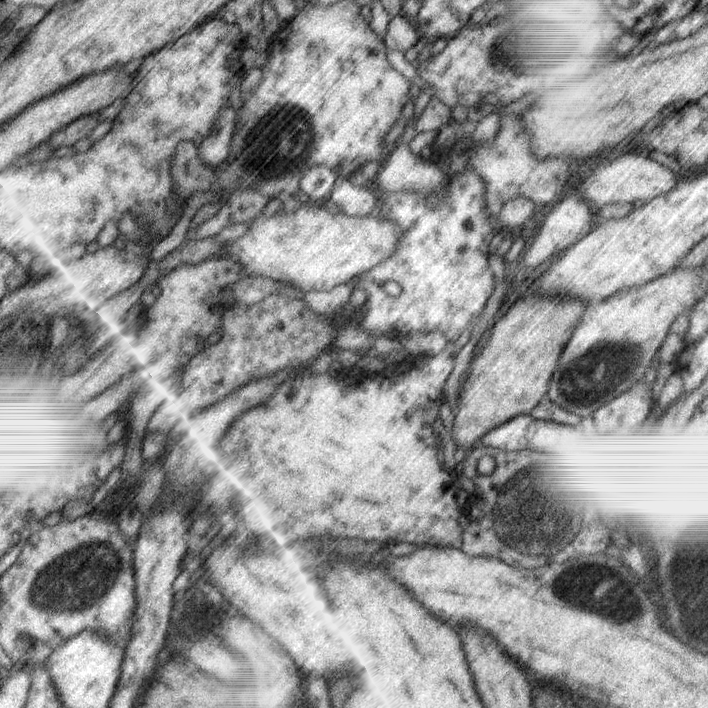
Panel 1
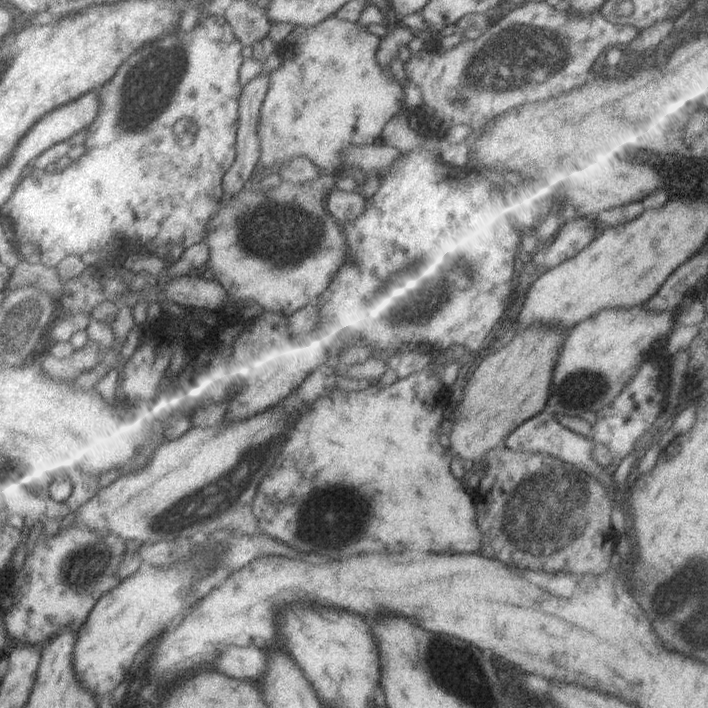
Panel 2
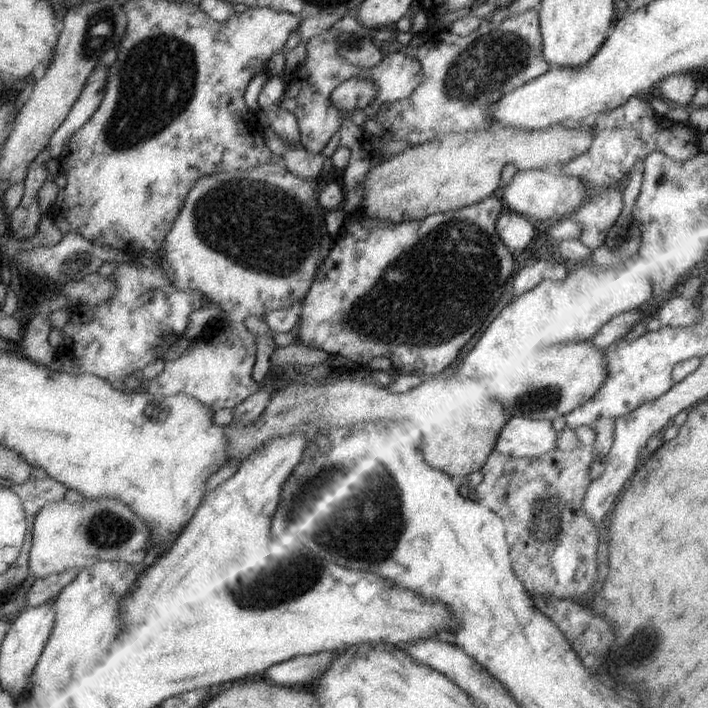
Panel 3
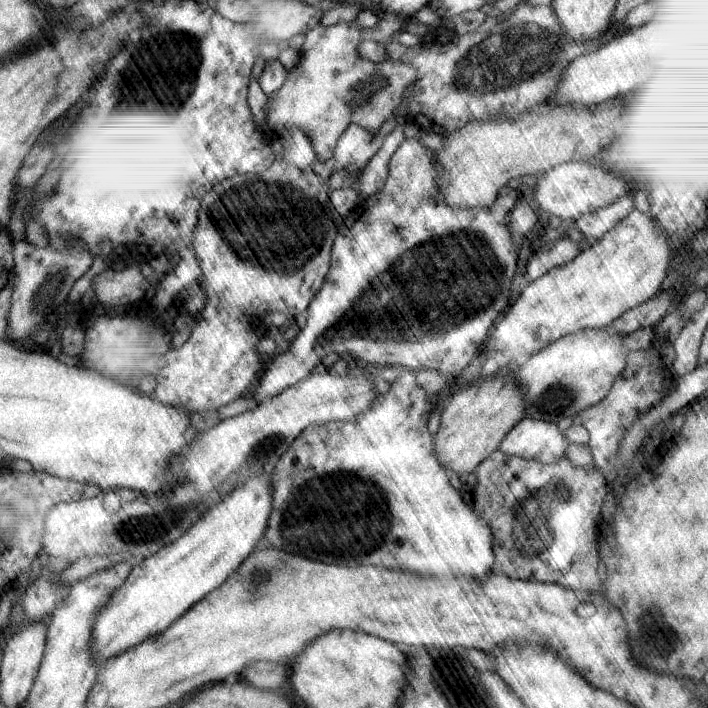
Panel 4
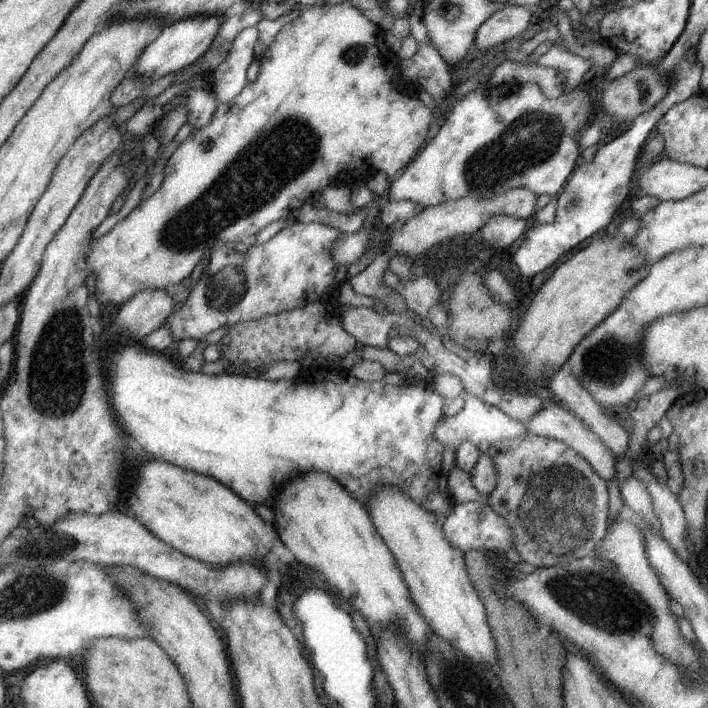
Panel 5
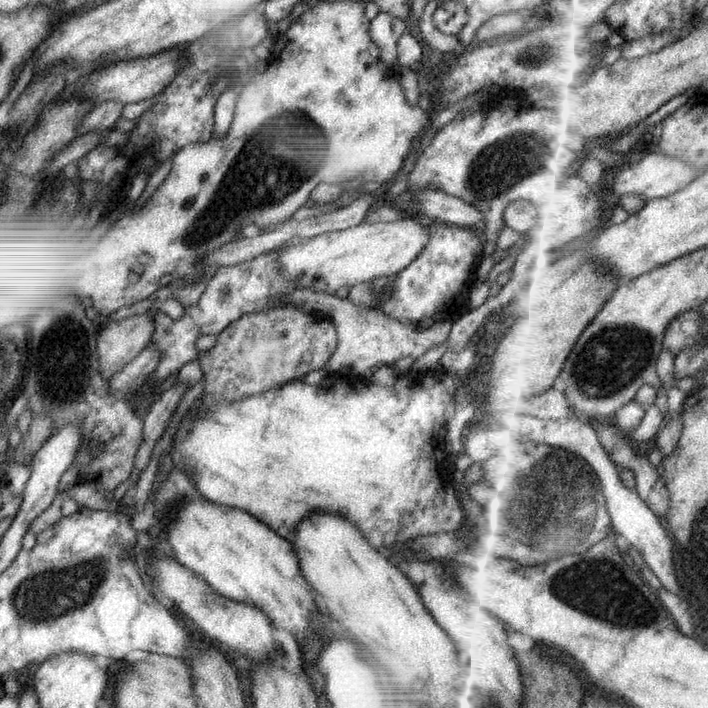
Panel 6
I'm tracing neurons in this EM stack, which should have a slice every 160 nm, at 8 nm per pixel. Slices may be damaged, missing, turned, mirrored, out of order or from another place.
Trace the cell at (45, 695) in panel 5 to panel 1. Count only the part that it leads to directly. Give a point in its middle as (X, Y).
(84, 671)

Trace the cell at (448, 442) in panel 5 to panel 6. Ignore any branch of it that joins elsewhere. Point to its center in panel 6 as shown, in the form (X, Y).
(630, 516)

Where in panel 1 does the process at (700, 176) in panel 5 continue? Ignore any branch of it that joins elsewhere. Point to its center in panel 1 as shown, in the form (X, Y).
(630, 178)

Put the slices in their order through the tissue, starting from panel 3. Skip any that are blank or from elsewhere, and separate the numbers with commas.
3, 4, 2, 1, 6, 5

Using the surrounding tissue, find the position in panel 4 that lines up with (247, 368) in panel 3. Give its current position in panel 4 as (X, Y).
(252, 364)

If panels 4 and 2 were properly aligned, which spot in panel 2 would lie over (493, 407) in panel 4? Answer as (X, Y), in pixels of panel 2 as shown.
(499, 403)

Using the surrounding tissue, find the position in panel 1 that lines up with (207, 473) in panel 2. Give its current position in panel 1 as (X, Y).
(206, 481)

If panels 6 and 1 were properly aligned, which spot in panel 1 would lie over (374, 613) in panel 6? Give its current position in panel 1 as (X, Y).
(372, 602)

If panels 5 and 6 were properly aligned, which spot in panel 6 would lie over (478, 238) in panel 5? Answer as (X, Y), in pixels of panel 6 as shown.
(478, 244)

